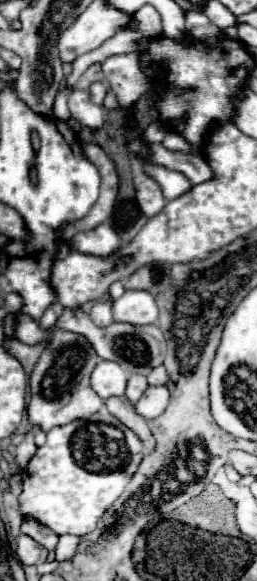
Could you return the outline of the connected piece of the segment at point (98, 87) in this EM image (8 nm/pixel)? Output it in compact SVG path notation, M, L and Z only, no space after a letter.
M94 82L94 84L90 84L90 88L88 88L90 100L92 100L94 104L102 104L102 98L104 98L106 92L108 92L108 88L106 88L104 82Z

